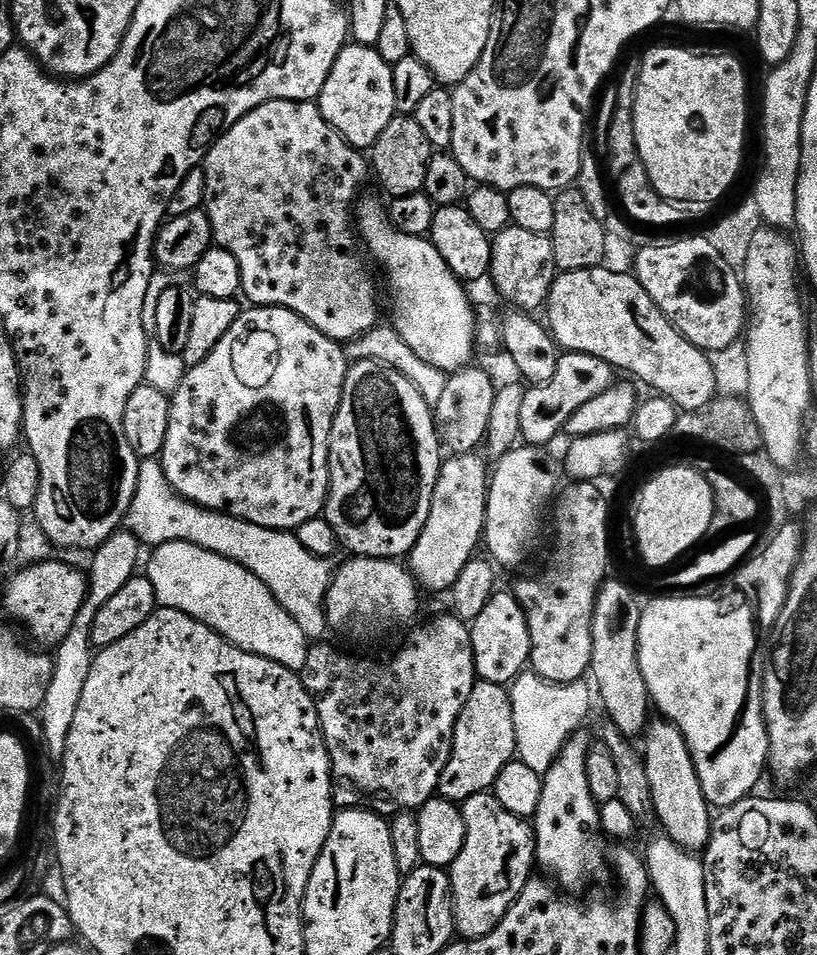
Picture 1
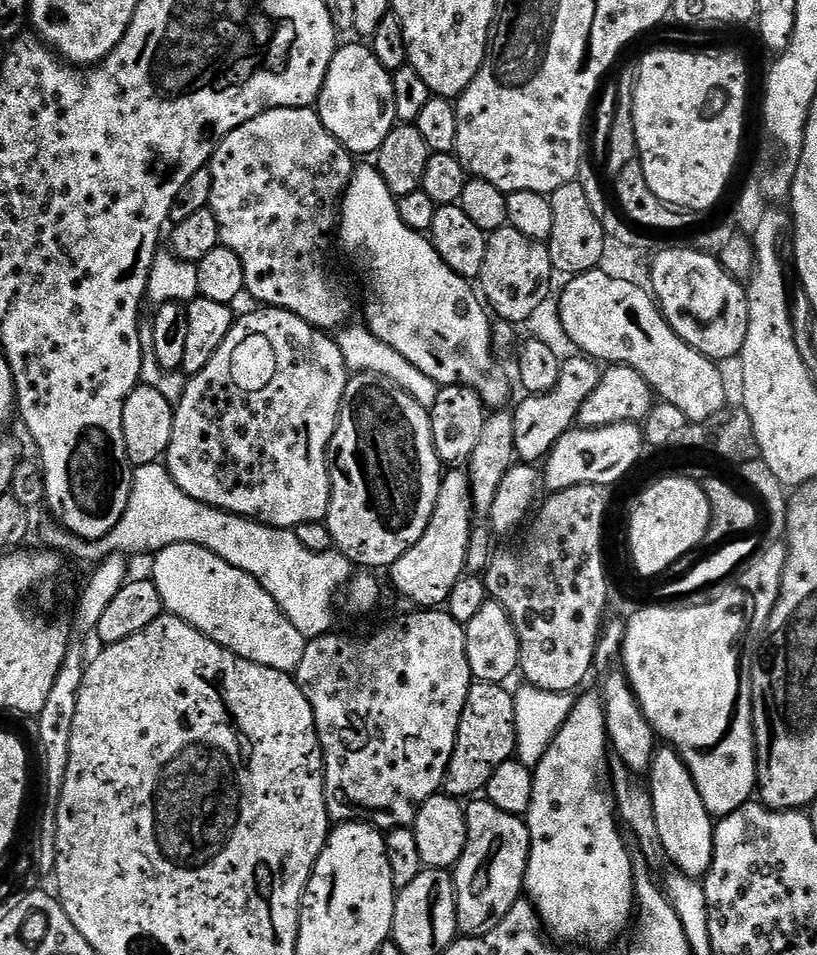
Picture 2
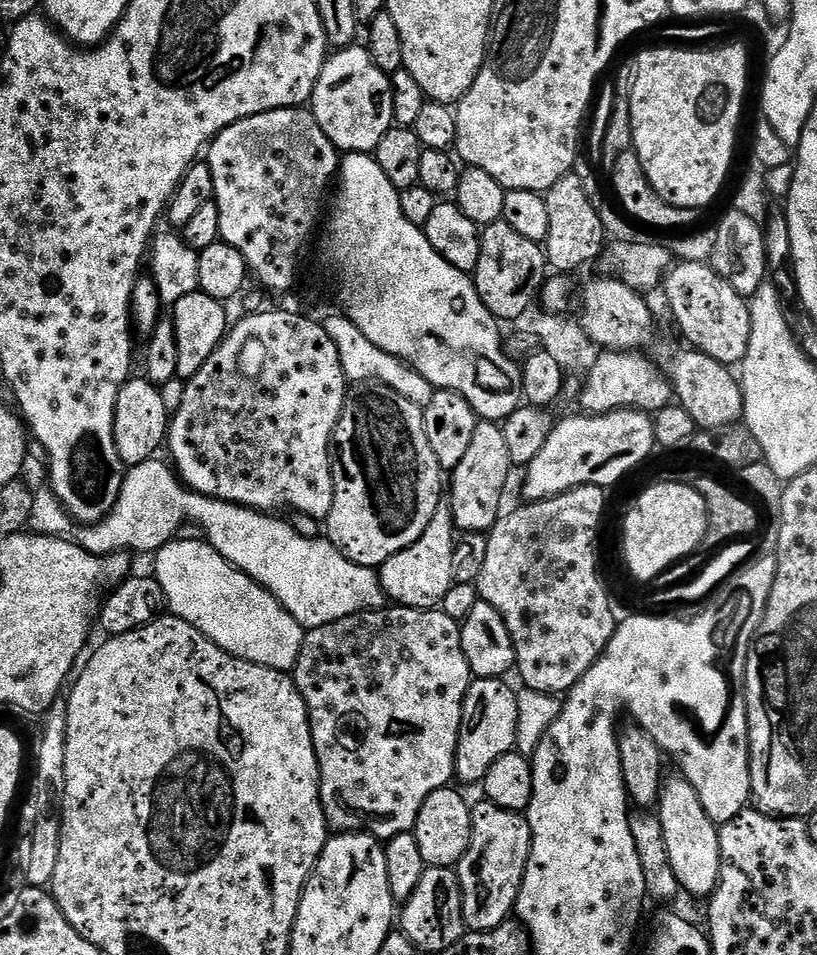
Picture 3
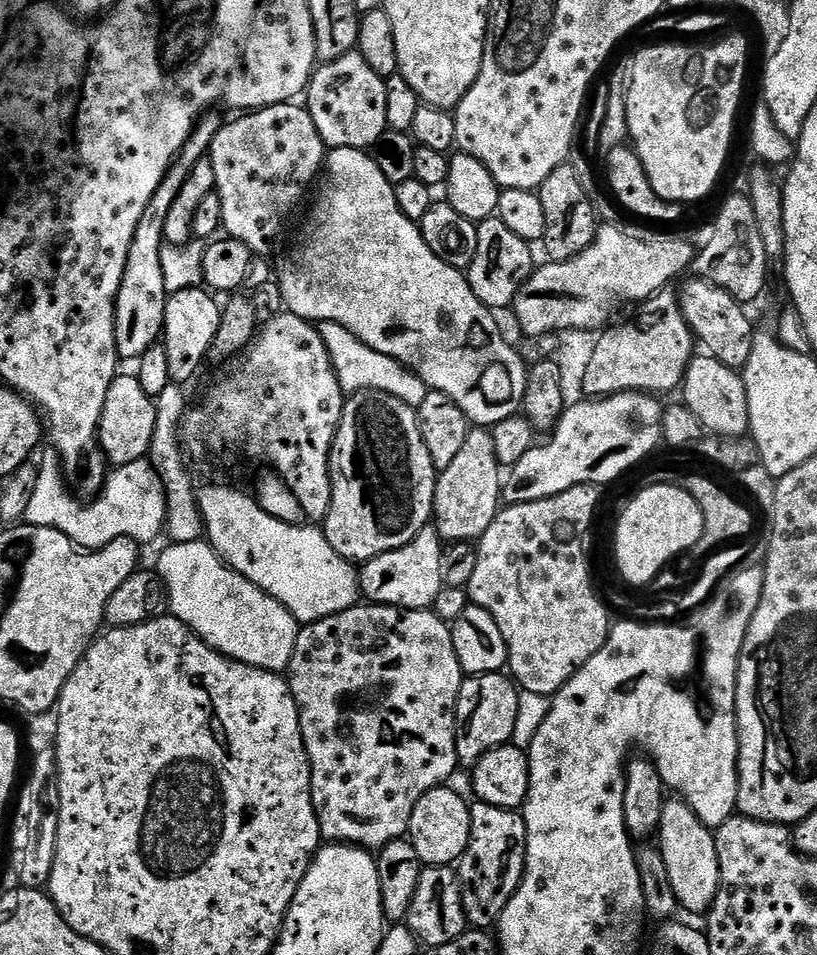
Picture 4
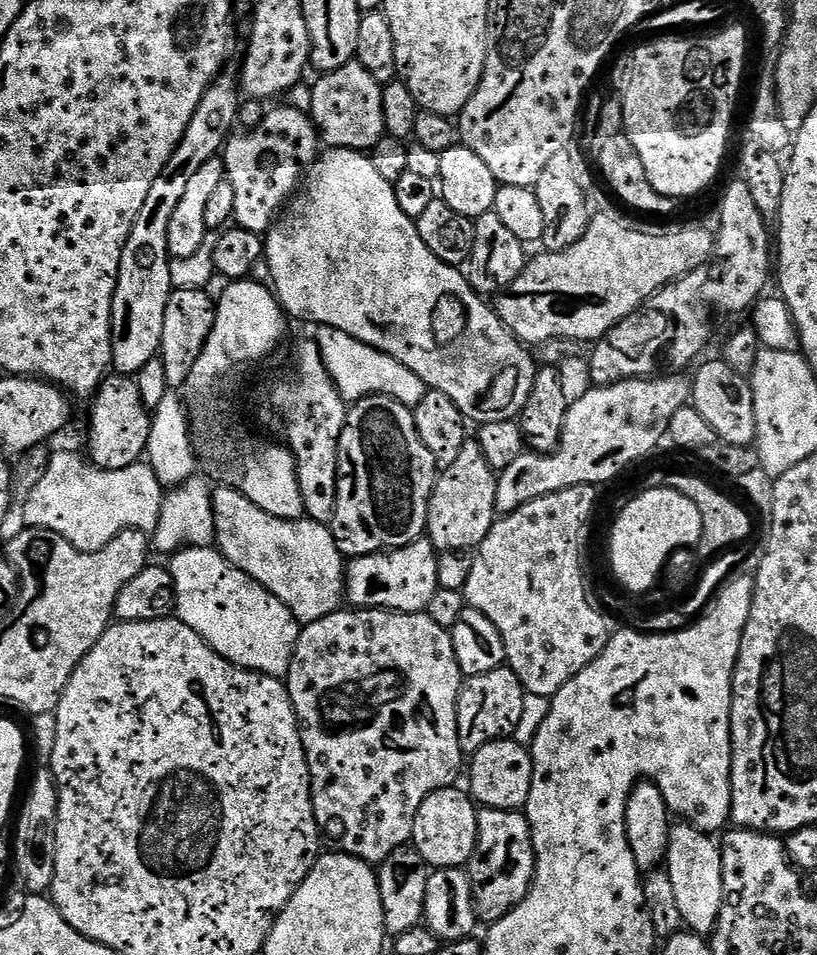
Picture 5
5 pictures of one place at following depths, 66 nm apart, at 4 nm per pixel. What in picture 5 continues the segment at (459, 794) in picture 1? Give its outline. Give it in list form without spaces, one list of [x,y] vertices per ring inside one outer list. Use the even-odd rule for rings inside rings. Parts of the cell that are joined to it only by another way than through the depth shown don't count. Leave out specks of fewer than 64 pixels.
[[[505,666],[486,674],[467,677],[460,690],[458,714],[458,738],[460,750],[465,754],[476,752],[495,740],[515,737],[516,727],[522,719],[522,702],[526,693],[518,674]]]

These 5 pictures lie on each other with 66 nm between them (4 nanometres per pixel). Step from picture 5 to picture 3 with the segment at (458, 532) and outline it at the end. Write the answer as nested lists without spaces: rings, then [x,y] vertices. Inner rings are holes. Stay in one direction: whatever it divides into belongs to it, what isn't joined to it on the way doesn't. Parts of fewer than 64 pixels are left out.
[[[480,420],[474,430],[474,438],[466,449],[462,462],[451,469],[452,493],[447,493],[446,504],[452,510],[452,522],[464,532],[487,534],[502,515],[500,503],[504,500],[504,487],[508,484],[508,471],[514,465],[510,452],[506,450],[506,436],[499,423]]]

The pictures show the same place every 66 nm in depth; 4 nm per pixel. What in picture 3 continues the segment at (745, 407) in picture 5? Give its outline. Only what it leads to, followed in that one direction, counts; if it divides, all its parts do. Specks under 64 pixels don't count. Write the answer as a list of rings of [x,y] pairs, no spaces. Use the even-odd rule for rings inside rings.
[[[695,350],[680,352],[666,367],[666,375],[675,399],[690,414],[697,429],[721,428],[737,423],[744,414],[744,399],[735,375],[729,365],[719,364],[714,358]]]

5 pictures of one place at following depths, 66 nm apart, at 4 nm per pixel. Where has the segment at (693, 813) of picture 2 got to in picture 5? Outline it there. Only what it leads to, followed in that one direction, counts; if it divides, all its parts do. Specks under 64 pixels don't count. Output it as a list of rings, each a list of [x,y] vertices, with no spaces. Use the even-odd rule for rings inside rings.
[[[673,823],[666,871],[670,874],[670,882],[674,882],[674,895],[678,910],[682,910],[685,929],[695,932],[697,936],[711,937],[724,901],[719,843],[709,833],[698,831],[693,824]]]

